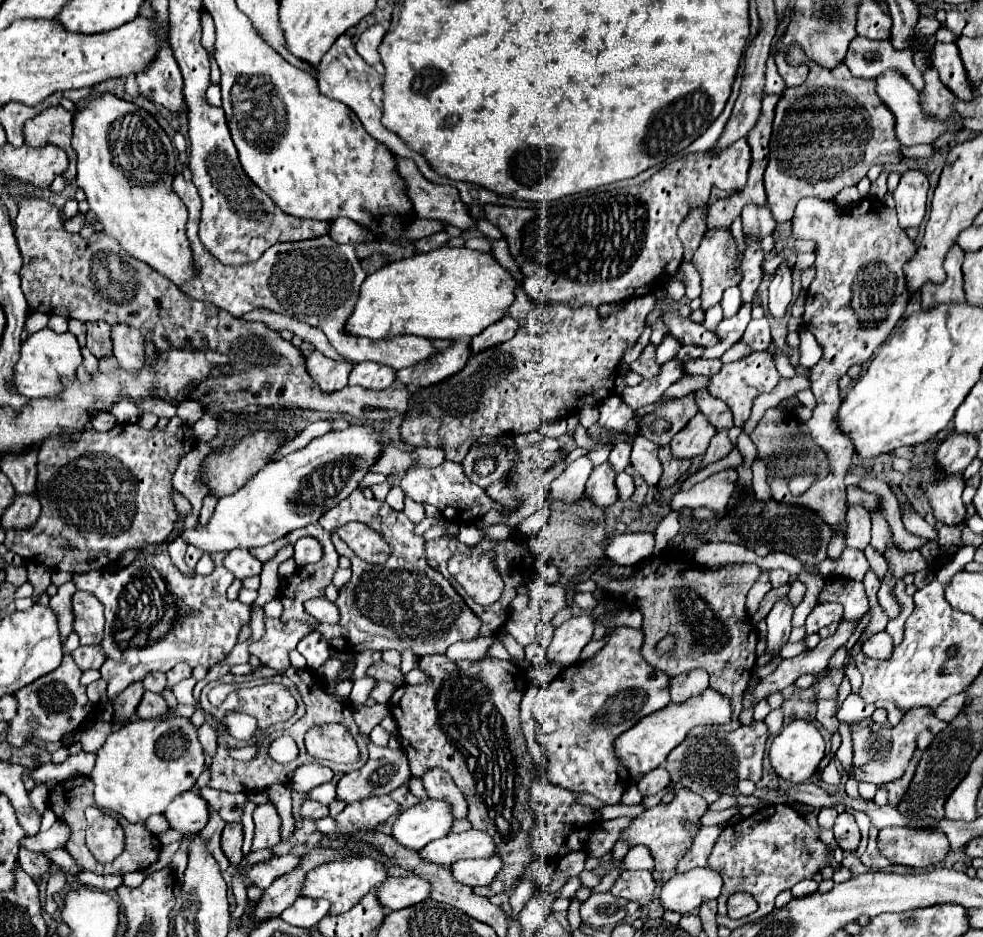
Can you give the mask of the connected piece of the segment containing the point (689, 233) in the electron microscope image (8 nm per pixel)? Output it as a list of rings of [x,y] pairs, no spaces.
[[[699,206],[697,210],[691,210],[677,230],[677,236],[685,248],[685,260],[693,258],[703,234],[707,232],[707,210],[709,206]]]

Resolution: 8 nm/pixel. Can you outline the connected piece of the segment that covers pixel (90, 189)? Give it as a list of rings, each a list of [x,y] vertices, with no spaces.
[[[103,94],[75,112],[73,120],[73,150],[77,152],[77,186],[87,194],[91,212],[103,224],[103,232],[113,236],[133,258],[143,260],[153,270],[167,276],[175,286],[183,286],[195,278],[197,266],[193,262],[191,244],[185,234],[187,210],[181,198],[171,188],[175,178],[175,148],[171,138],[159,126],[155,116],[147,110],[121,100],[113,94]]]

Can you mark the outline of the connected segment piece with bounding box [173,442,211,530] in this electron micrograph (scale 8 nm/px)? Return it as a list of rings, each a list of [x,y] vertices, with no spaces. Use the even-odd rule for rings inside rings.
[[[197,442],[177,464],[177,470],[173,474],[173,488],[179,490],[185,498],[189,500],[192,505],[191,513],[185,519],[183,530],[195,528],[200,510],[202,508],[202,501],[207,496],[209,490],[203,490],[199,484],[199,464],[201,460],[205,460],[205,456],[209,454],[211,446]]]

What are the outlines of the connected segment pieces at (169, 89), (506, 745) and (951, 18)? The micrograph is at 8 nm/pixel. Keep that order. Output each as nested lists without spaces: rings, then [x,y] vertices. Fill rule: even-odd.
[[[161,50],[155,62],[141,74],[137,74],[137,86],[141,96],[161,104],[173,112],[185,108],[183,78],[171,50]]]
[[[437,654],[421,658],[419,668],[431,676],[431,682],[419,686],[403,684],[393,692],[389,700],[389,710],[397,722],[401,748],[407,754],[411,774],[417,778],[425,772],[425,768],[447,770],[469,804],[471,824],[495,838],[499,856],[505,860],[507,870],[499,874],[499,878],[495,878],[491,886],[475,888],[475,892],[481,896],[493,896],[515,886],[527,866],[533,864],[533,850],[529,850],[529,826],[533,826],[533,810],[529,810],[533,760],[527,752],[525,736],[519,726],[519,702],[525,692],[525,674],[513,662],[503,662],[497,658],[485,658],[481,662],[449,662],[445,656]]]
[[[949,10],[947,12],[947,28],[953,30],[953,34],[959,38],[961,36],[961,28],[965,26],[965,16],[959,10]]]

